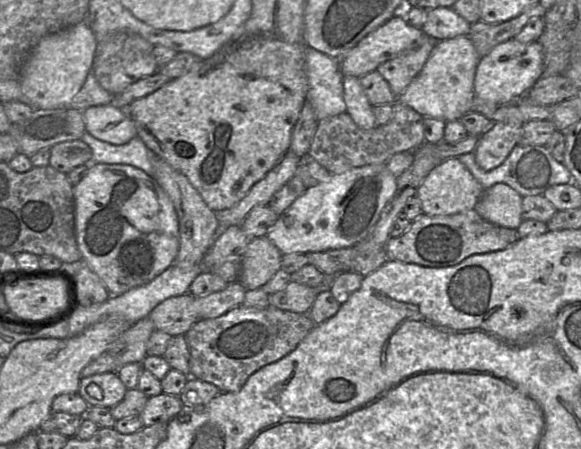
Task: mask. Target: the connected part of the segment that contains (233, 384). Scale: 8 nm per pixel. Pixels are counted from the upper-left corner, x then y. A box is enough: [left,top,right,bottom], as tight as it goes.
[184,305,314,392]

